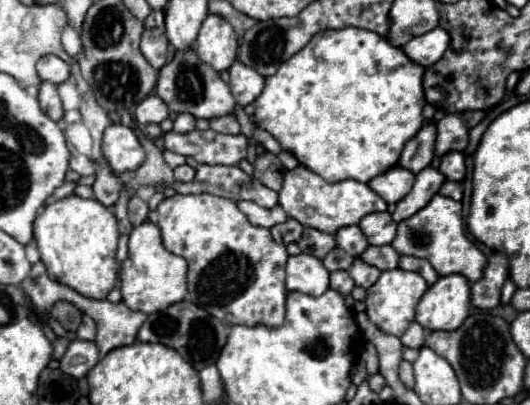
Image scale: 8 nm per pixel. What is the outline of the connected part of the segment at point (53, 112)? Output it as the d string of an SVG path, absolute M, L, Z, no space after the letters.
M42 82L40 84L40 94L38 94L38 100L40 100L40 106L42 106L42 112L46 116L50 116L52 120L60 120L64 116L64 110L62 110L62 102L60 102L60 96L58 96L58 88L50 82Z

